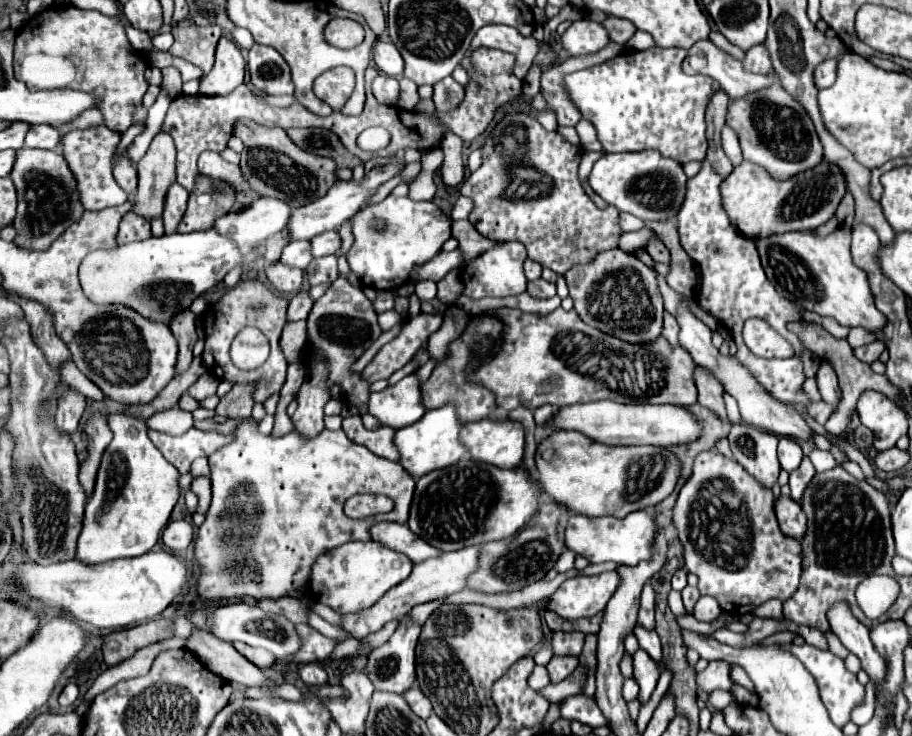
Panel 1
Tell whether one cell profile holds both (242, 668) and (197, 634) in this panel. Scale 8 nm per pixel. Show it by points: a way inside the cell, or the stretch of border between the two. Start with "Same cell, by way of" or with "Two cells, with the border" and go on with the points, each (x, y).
Same cell, by way of (221, 649)

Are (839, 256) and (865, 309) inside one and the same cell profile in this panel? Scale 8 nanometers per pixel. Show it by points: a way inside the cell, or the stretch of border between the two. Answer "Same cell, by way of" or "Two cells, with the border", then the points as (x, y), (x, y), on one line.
Same cell, by way of (848, 282)

